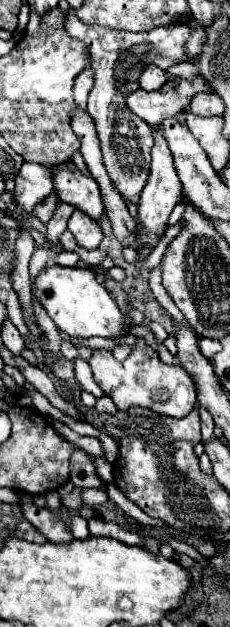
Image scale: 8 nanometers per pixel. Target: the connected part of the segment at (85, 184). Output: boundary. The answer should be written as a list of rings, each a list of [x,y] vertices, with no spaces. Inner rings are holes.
[[[64,164],[54,166],[54,190],[60,194],[60,200],[72,204],[74,208],[88,214],[92,220],[104,216],[104,204],[96,180],[90,174],[80,174],[76,166],[72,170],[62,170]]]

